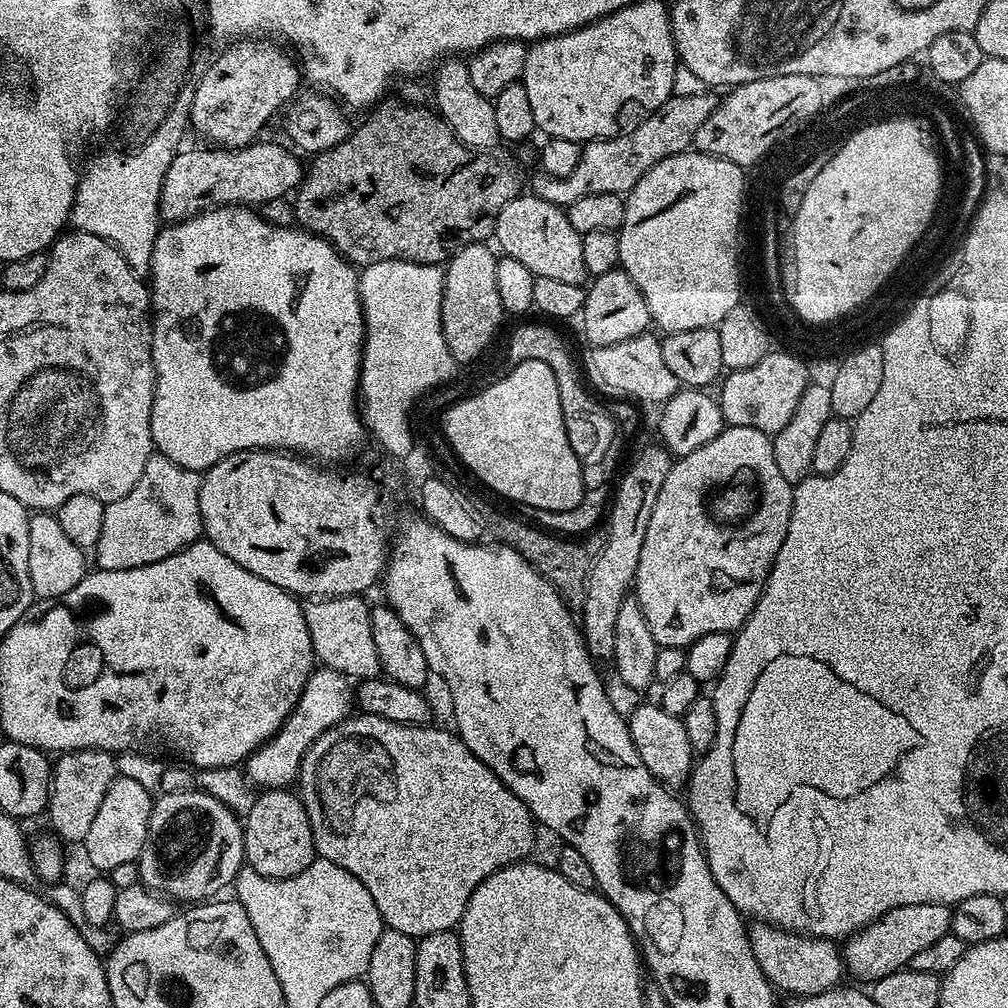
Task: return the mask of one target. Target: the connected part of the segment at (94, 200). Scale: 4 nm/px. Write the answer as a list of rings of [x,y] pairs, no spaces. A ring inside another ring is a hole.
[[[177,102],[172,105],[167,118],[160,123],[158,129],[158,137],[160,140],[153,139],[152,144],[152,157],[148,156],[111,156],[108,152],[100,152],[92,161],[88,164],[88,169],[81,171],[78,176],[78,183],[76,186],[76,197],[72,203],[72,214],[70,217],[70,224],[77,232],[85,232],[86,234],[94,234],[98,238],[102,238],[106,242],[110,242],[122,253],[126,258],[126,262],[131,268],[138,274],[144,274],[152,267],[152,250],[154,248],[154,242],[156,241],[156,234],[158,231],[158,215],[160,213],[160,190],[162,182],[166,176],[166,170],[170,170],[170,162],[174,162],[177,152],[181,151],[182,145],[180,144],[184,140],[184,135],[189,135],[190,125],[188,123],[188,109],[183,103]]]

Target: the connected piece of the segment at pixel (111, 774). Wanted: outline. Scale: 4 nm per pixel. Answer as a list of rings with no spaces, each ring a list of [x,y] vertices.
[[[85,750],[63,753],[57,760],[60,761],[52,764],[52,789],[48,791],[46,817],[52,823],[51,831],[61,841],[82,842],[86,830],[90,830],[90,822],[94,822],[94,814],[98,814],[98,806],[102,806],[102,798],[106,798],[106,790],[118,775],[112,761],[115,759],[107,752]]]

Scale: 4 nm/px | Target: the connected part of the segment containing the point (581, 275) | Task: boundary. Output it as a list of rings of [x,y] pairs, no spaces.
[[[517,194],[496,219],[495,247],[503,255],[518,258],[526,270],[542,278],[554,278],[558,282],[585,283],[588,271],[582,262],[582,236],[570,226],[567,211],[561,205],[551,204],[531,194]]]

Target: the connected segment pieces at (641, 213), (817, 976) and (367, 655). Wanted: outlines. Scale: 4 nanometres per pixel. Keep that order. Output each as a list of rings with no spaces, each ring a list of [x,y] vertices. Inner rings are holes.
[[[689,150],[679,152],[670,158],[662,158],[662,162],[655,164],[628,193],[624,202],[624,221],[618,230],[619,267],[638,286],[642,298],[646,298],[648,315],[651,323],[661,328],[661,333],[681,332],[682,330],[698,330],[699,328],[716,328],[726,318],[734,299],[734,269],[732,269],[732,239],[734,238],[734,214],[740,208],[741,195],[746,191],[746,172],[734,162],[726,162],[717,156],[707,156],[704,152]]]
[[[756,922],[748,928],[748,941],[762,974],[777,993],[789,992],[792,998],[822,994],[845,979],[846,969],[841,949],[831,940],[799,932],[788,932],[774,924]]]
[[[330,596],[327,598],[312,598],[303,605],[306,626],[312,643],[312,655],[323,667],[333,668],[343,676],[355,678],[357,681],[374,680],[381,675],[378,652],[374,650],[374,634],[372,633],[372,618],[370,604],[359,596]]]

